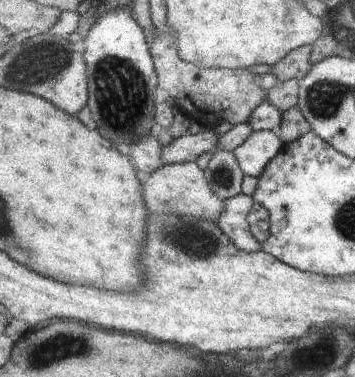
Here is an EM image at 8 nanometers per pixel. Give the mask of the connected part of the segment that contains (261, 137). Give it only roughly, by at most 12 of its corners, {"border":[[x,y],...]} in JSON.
{"border":[[254,131],[233,153],[245,176],[259,178],[285,145]]}

